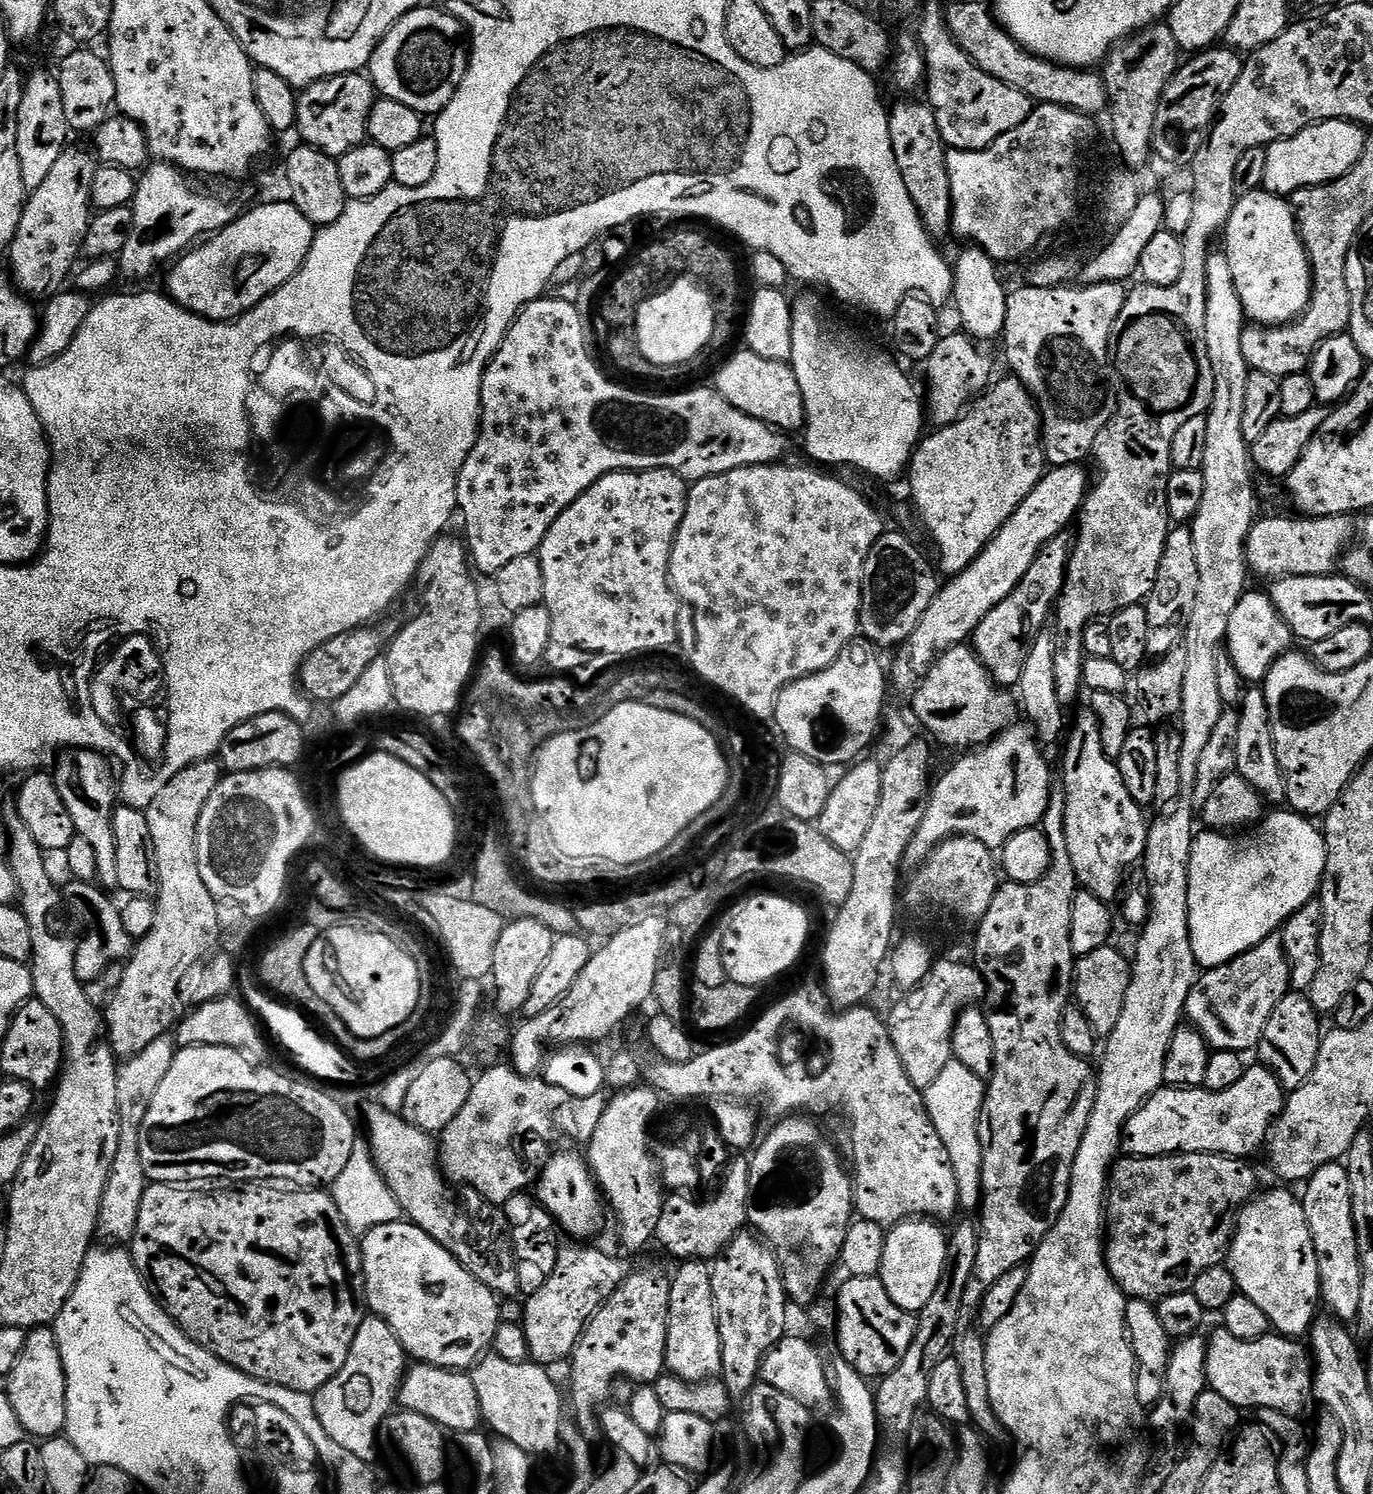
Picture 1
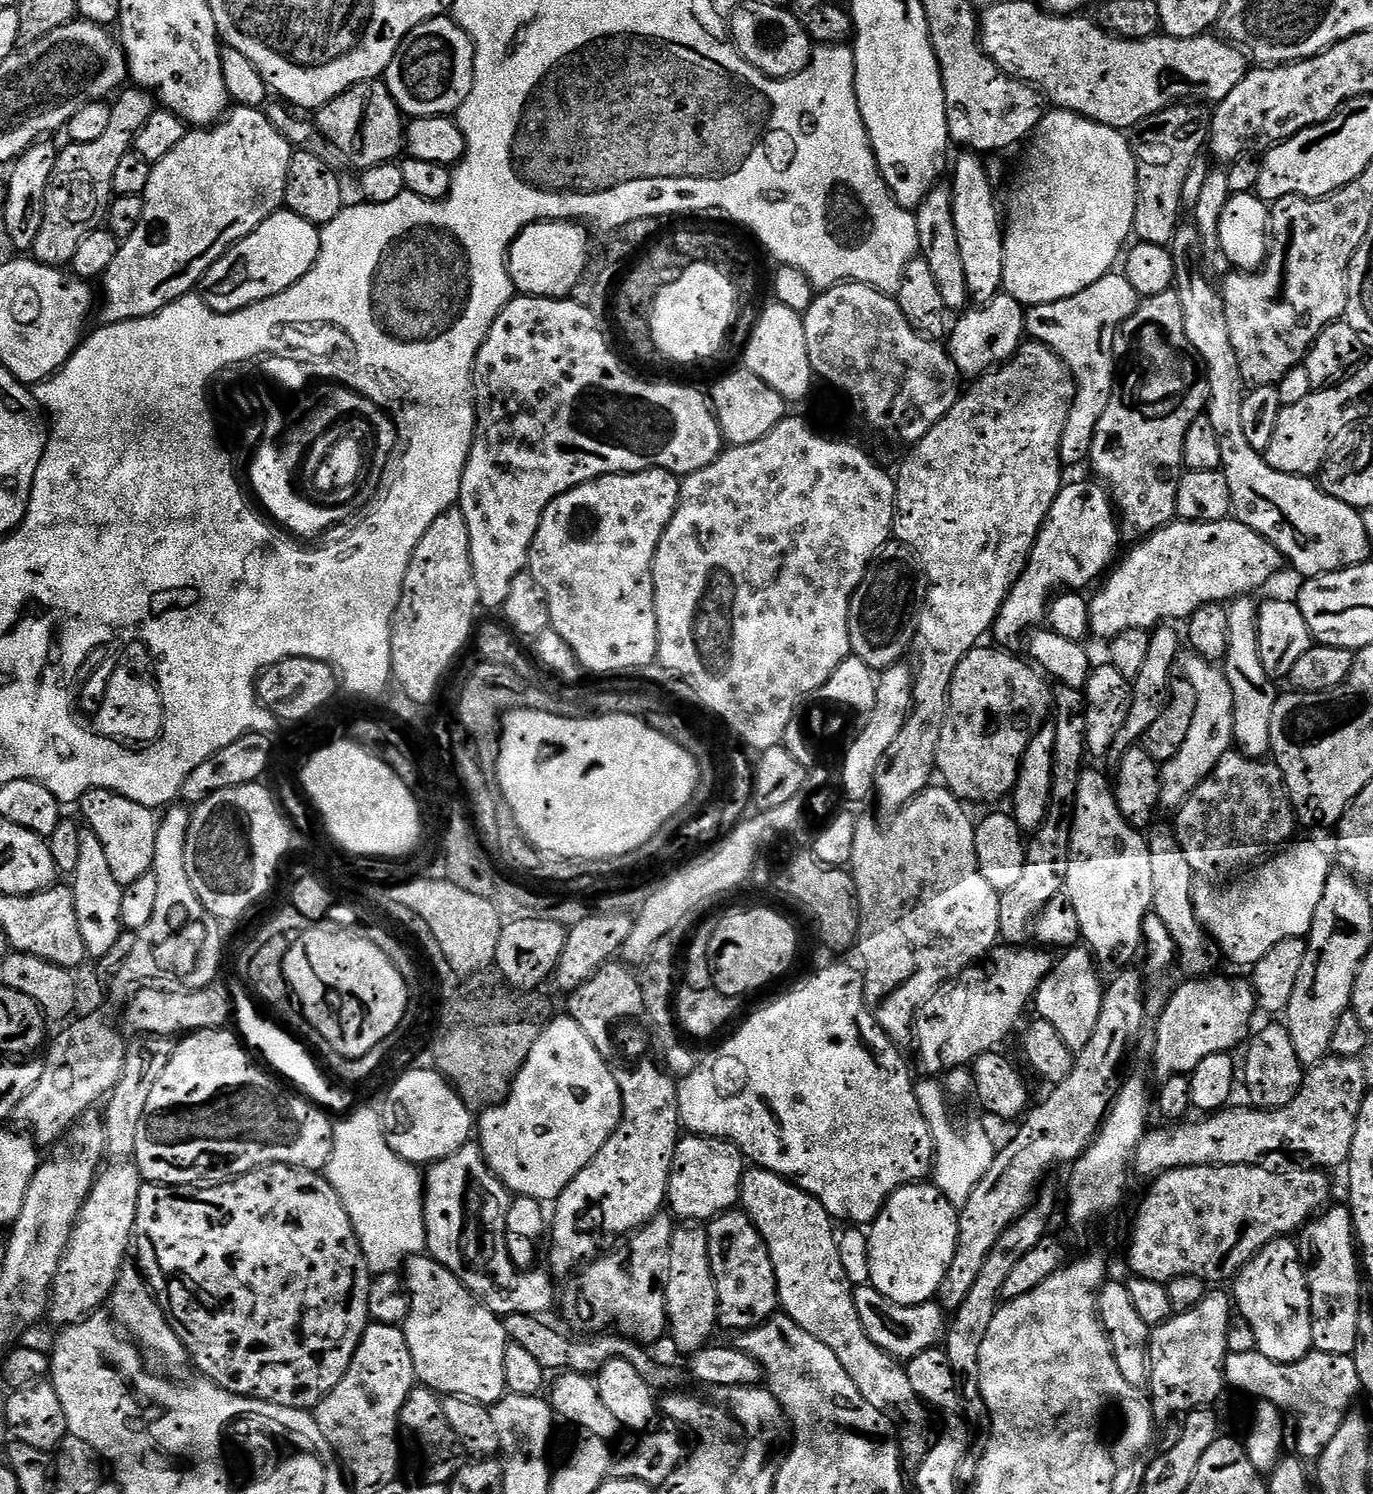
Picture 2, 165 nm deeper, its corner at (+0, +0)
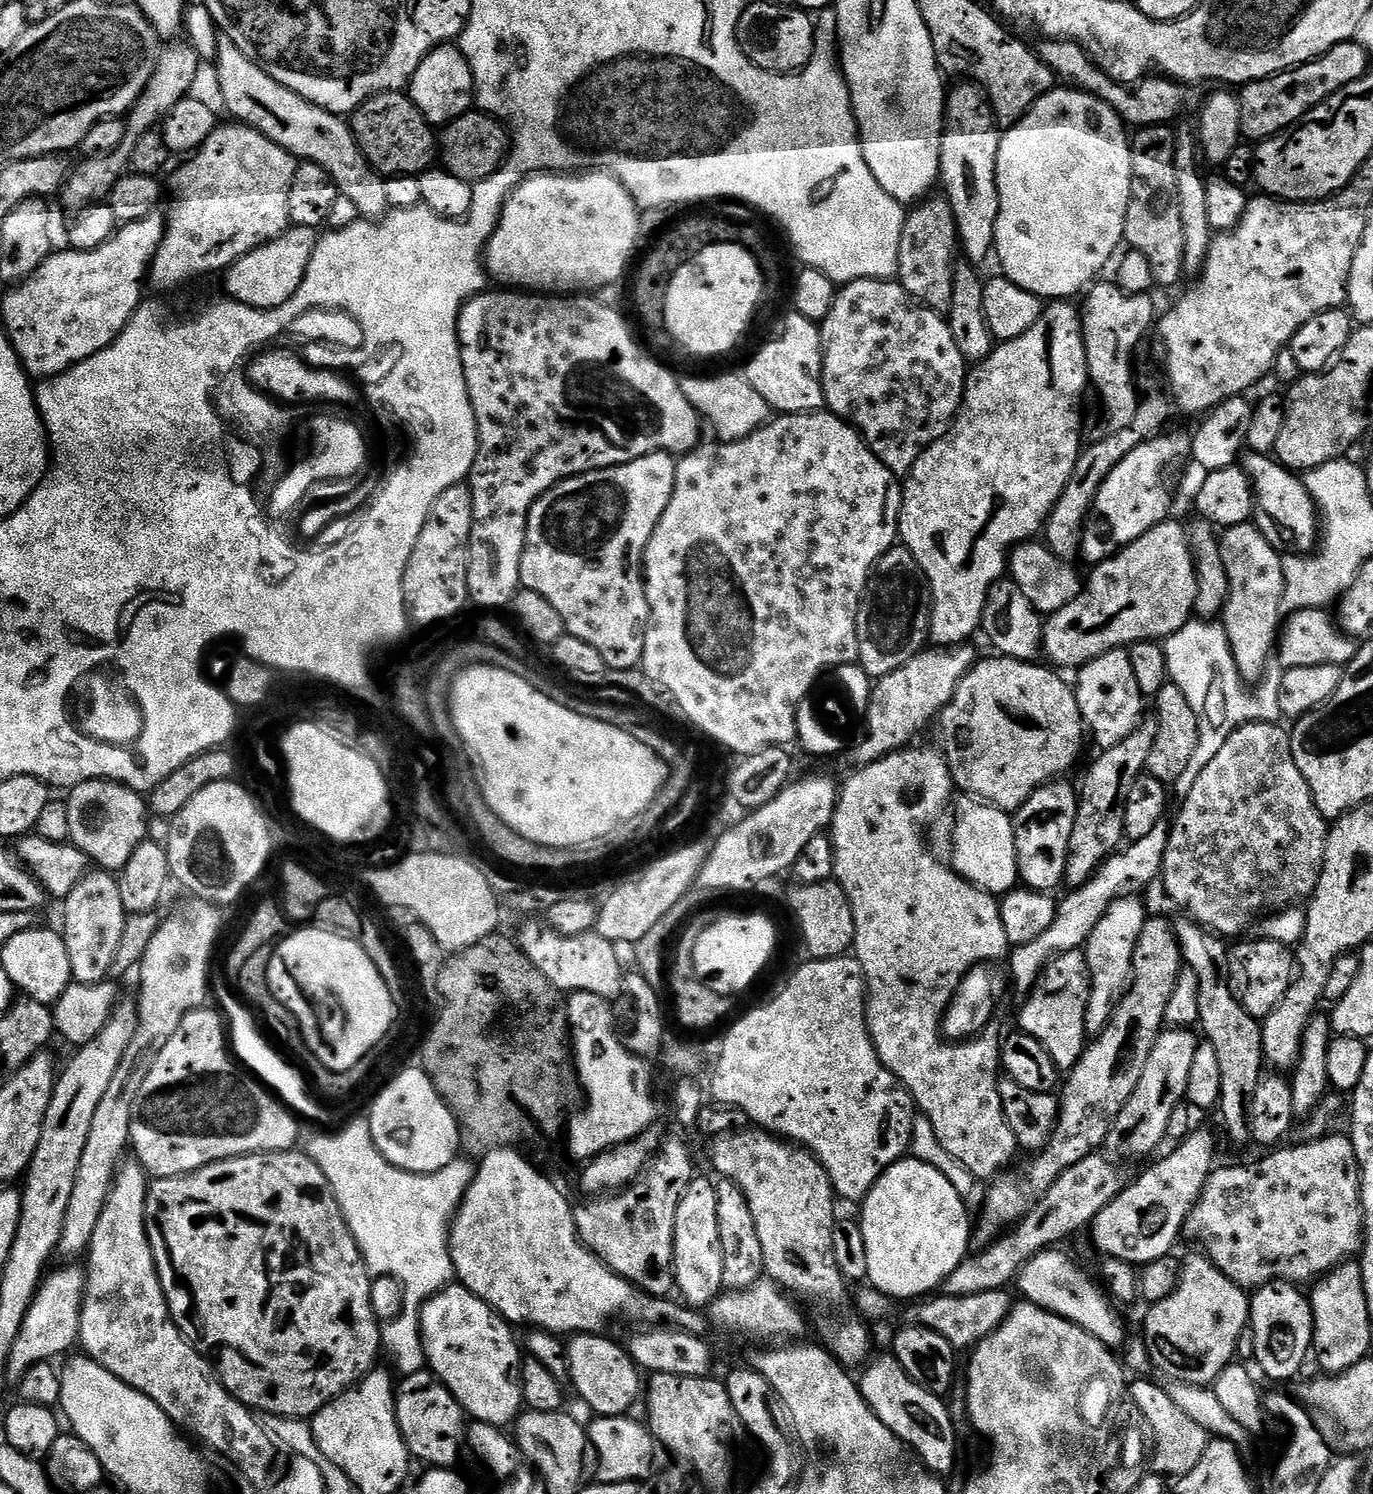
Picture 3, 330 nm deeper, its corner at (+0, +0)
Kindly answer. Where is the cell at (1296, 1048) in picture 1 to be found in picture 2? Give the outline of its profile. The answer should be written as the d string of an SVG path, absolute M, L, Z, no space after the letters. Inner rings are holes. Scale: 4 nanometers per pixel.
M1283 1023L1268 1024L1260 1033L1247 1041L1248 1053L1242 1060L1242 1084L1248 1087L1248 1096L1253 1105L1262 1109L1286 1106L1298 1094L1304 1084L1305 1065L1301 1064L1294 1042Z

